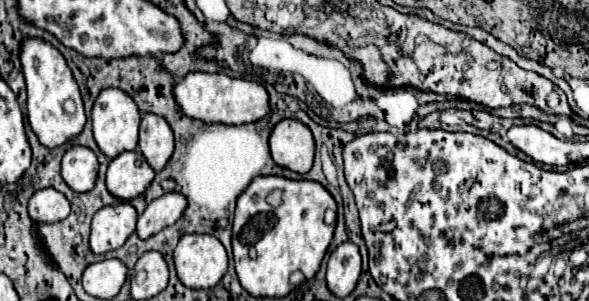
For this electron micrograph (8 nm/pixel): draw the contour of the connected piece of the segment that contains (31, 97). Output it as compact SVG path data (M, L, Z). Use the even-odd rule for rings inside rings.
M24 38L20 42L20 64L28 90L28 122L46 148L56 148L78 136L86 124L80 88L64 56L42 38Z

